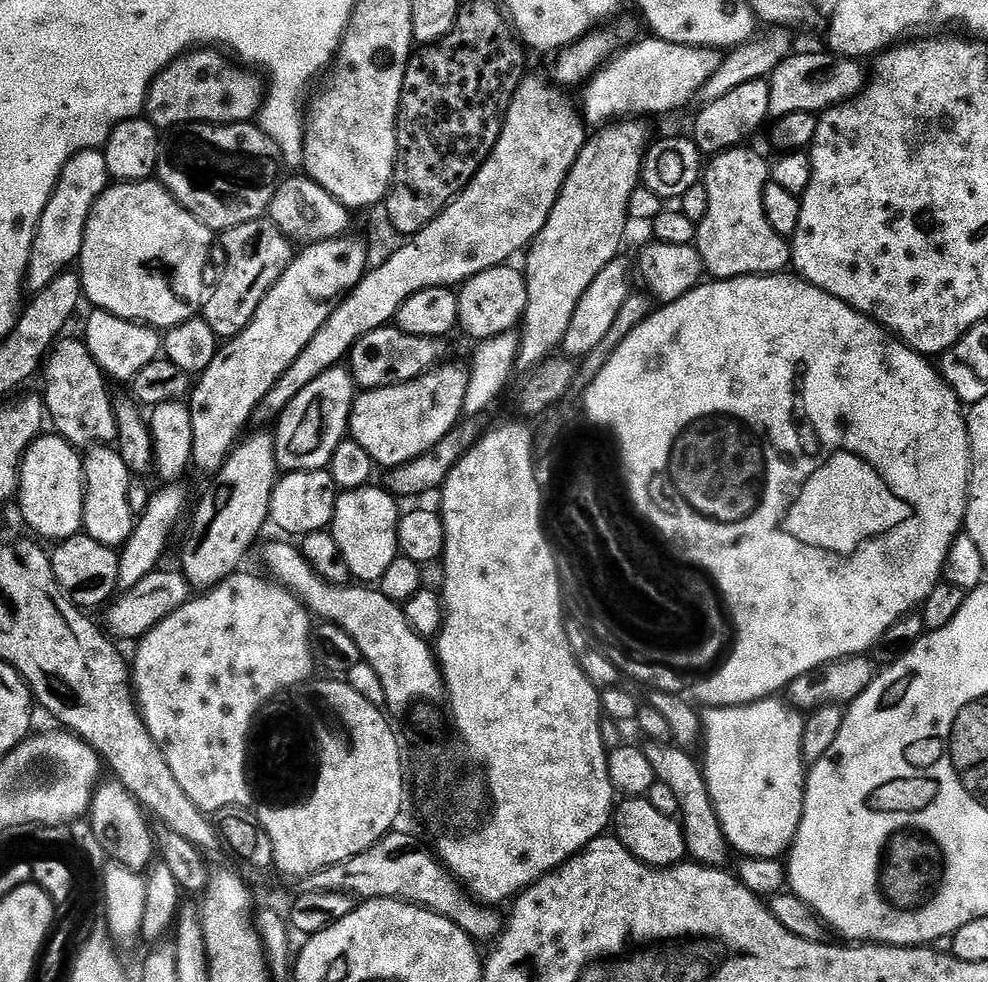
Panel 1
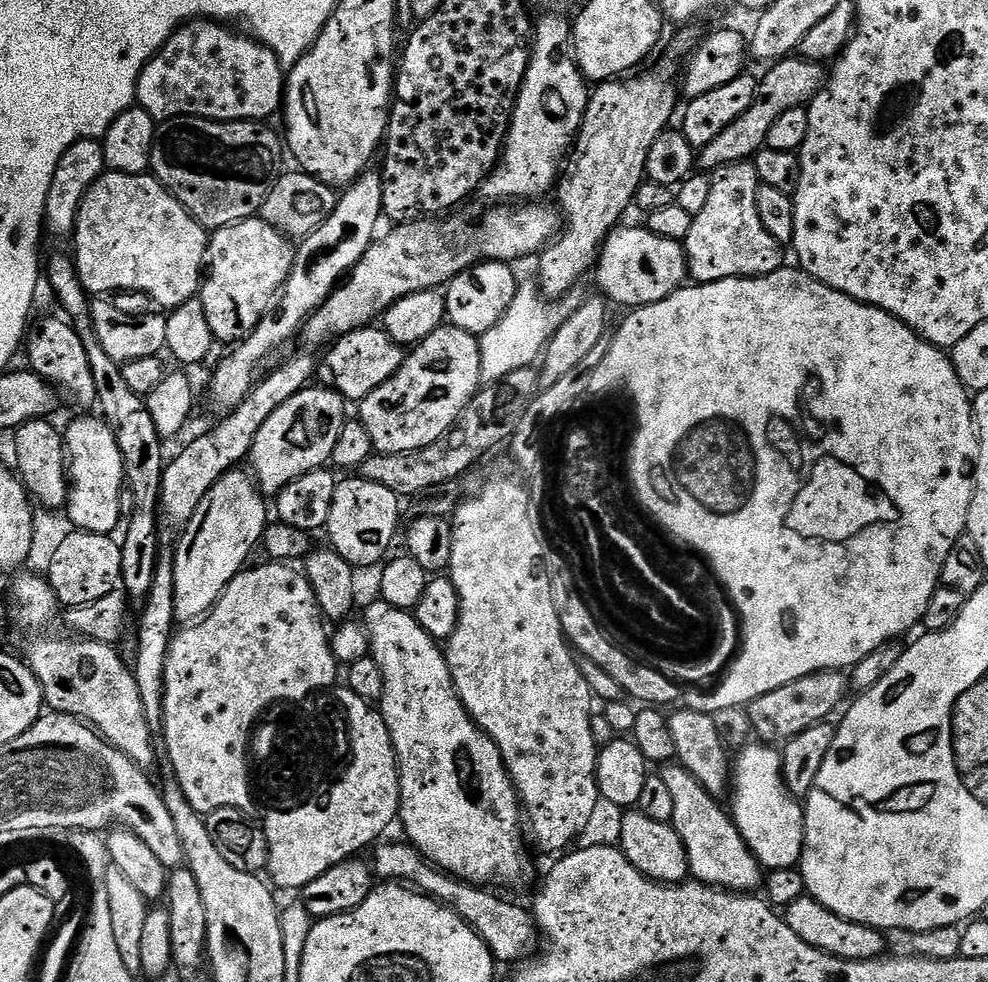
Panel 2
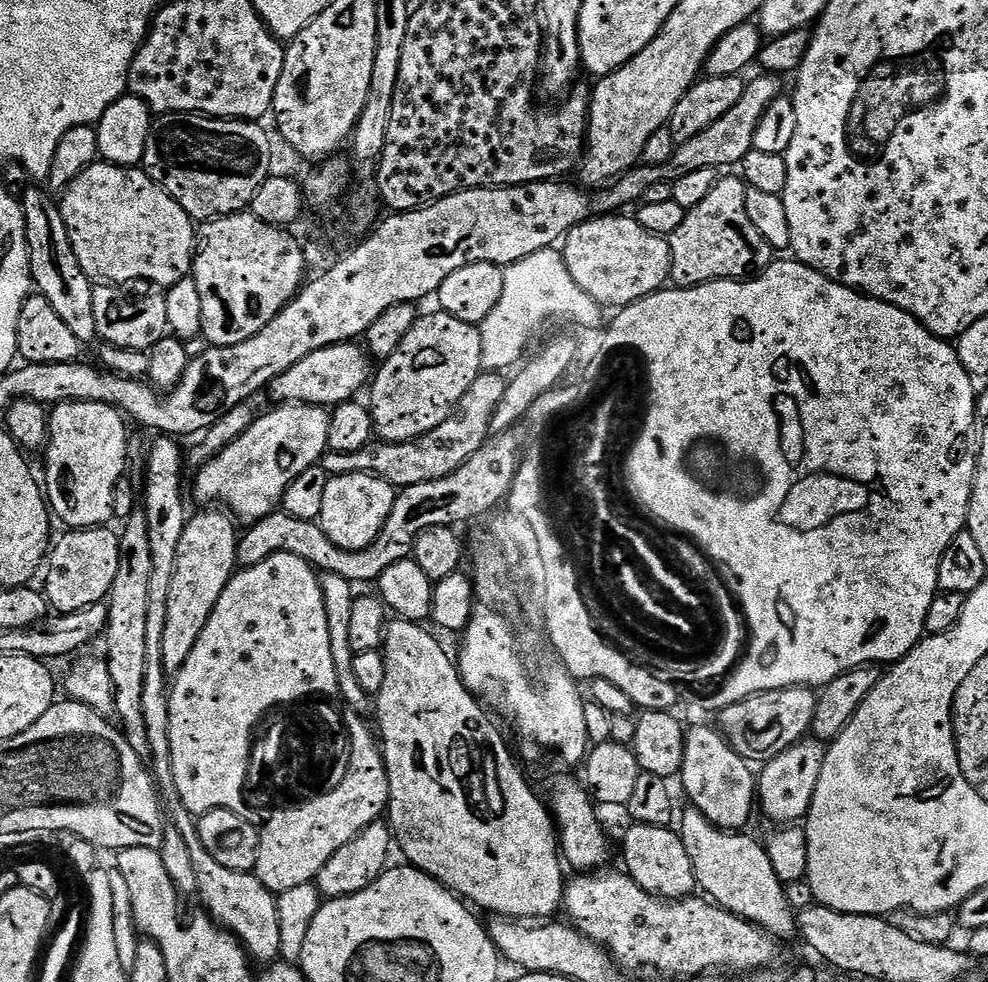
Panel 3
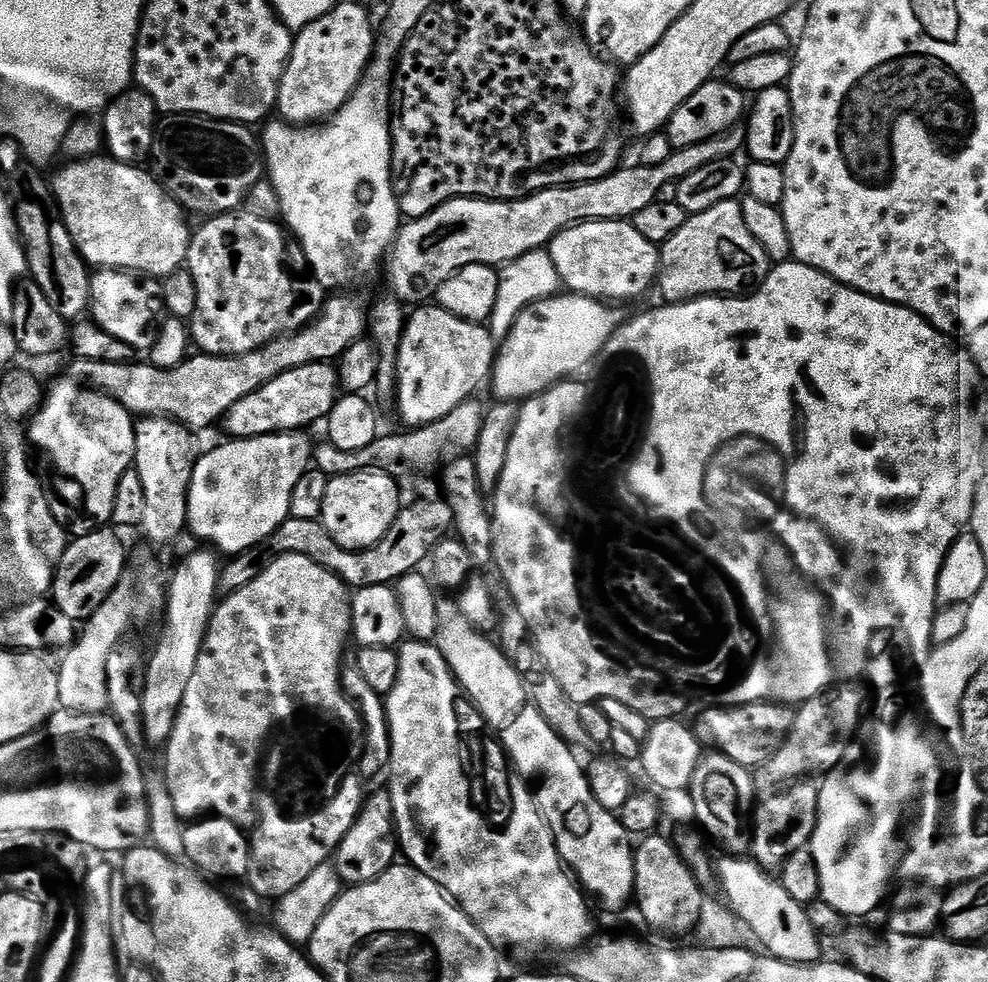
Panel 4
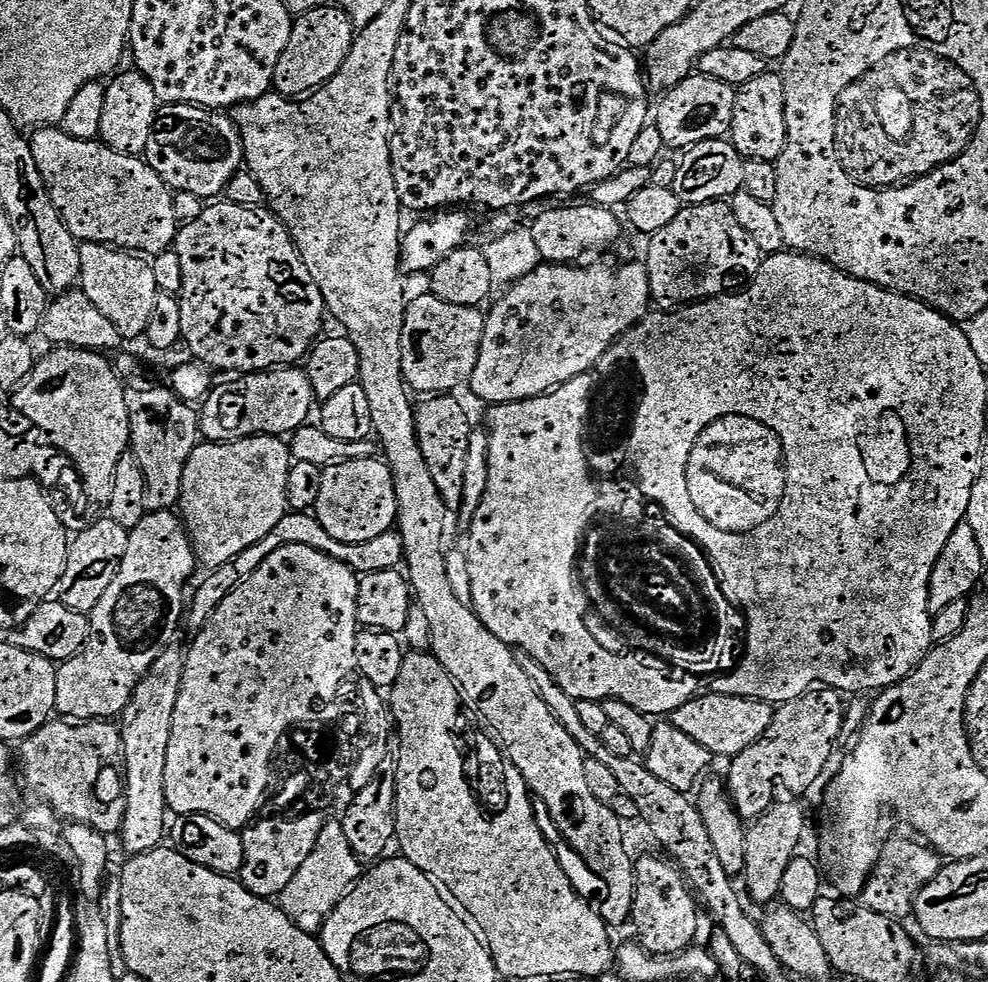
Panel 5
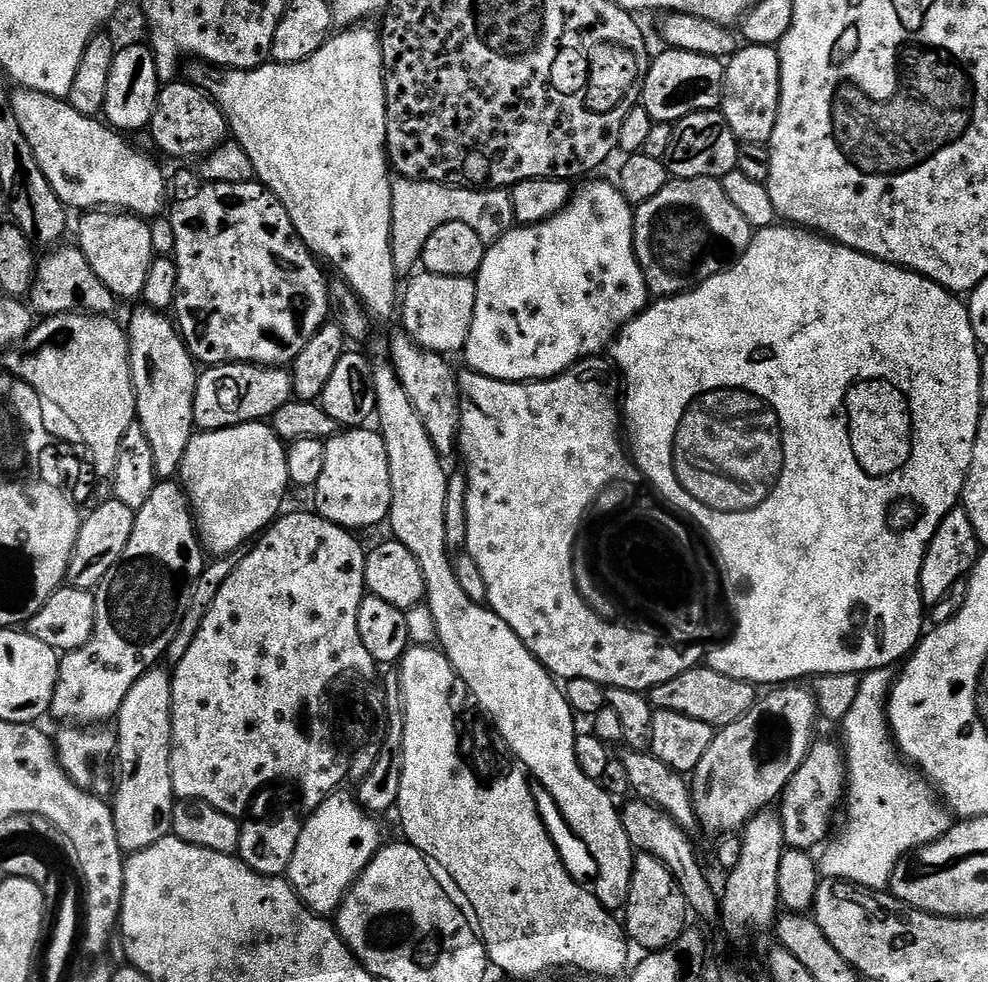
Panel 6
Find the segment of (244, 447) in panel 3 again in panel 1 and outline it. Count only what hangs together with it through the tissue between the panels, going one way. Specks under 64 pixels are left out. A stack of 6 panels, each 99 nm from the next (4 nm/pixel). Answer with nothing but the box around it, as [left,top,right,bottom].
[274,365,355,472]

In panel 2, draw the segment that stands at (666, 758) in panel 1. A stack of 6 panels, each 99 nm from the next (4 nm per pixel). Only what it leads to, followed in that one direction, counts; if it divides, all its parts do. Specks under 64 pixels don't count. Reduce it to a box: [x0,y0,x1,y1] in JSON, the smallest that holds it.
[659,762,762,893]

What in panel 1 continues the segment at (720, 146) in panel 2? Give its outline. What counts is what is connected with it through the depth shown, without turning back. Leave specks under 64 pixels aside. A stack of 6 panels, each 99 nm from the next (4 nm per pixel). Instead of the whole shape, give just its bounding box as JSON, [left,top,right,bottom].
[768,50,866,118]

